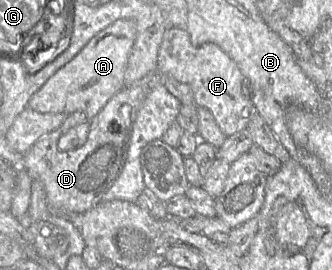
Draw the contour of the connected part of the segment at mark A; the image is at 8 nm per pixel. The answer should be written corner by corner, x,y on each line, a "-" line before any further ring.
129,19
116,20
110,26
108,26
107,28
99,32
96,36
94,36
71,61
69,61
67,64
61,67
56,73
54,73
45,82
45,84
31,97
28,103
28,107
40,113
60,113
65,115
69,115
76,111
83,111
87,116
87,121
84,125
84,129
82,129
81,131
83,132
83,134
85,134
86,132
86,136
87,136
89,131
89,124
88,124
89,120
95,117
101,111
101,109
106,105
106,103
109,101
110,98
112,98
117,92
119,92
121,89
125,87
125,71
128,63
128,58
132,50
132,47
134,45
135,39
136,39
135,23

